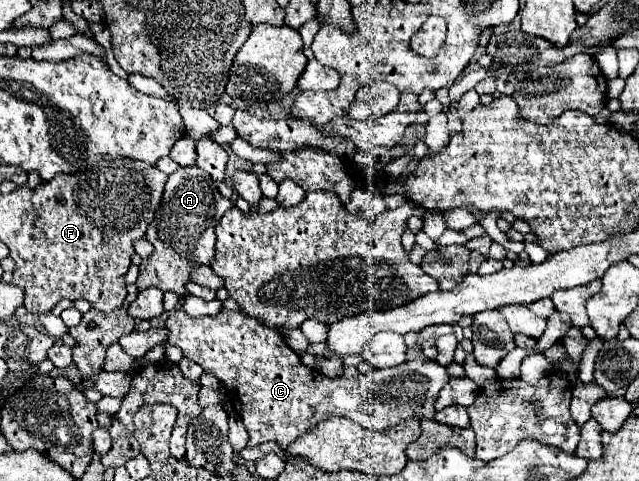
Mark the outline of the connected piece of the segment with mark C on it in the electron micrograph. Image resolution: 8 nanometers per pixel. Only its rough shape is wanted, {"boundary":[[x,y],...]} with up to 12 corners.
{"boundary":[[174,310],[168,342],[224,384],[250,446],[332,416],[434,418],[450,380],[408,356],[368,376],[306,368],[280,332]]}

